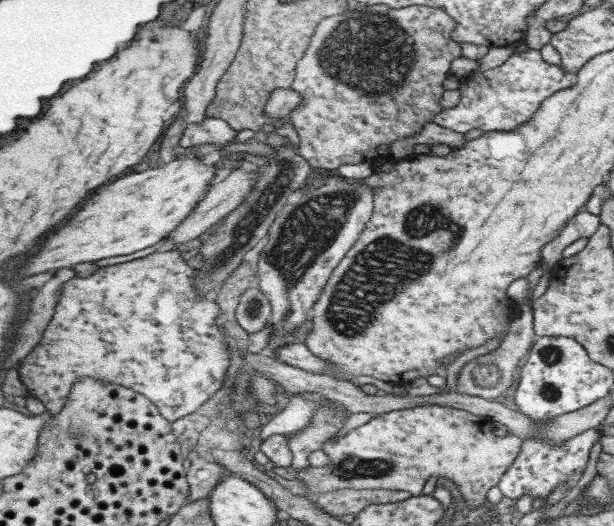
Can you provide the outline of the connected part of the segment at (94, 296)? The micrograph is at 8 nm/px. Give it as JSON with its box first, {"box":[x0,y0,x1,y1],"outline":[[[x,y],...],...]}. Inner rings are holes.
{"box":[20,247,231,422],"outline":[[[168,247],[163,250],[155,251],[143,258],[137,258],[128,262],[123,262],[111,266],[105,266],[98,269],[95,273],[88,277],[73,276],[71,281],[67,281],[67,285],[63,287],[63,293],[59,297],[55,315],[50,319],[47,329],[44,329],[40,339],[39,347],[37,345],[28,353],[28,355],[20,361],[20,376],[24,384],[29,388],[32,395],[44,403],[47,411],[53,414],[59,414],[64,409],[68,401],[69,394],[72,393],[72,385],[80,381],[81,378],[94,377],[98,380],[121,384],[130,387],[135,391],[146,395],[158,408],[160,412],[170,421],[174,422],[186,415],[195,413],[205,401],[209,401],[217,391],[226,388],[227,383],[225,375],[231,361],[231,349],[225,341],[224,328],[217,328],[217,316],[221,315],[216,302],[208,302],[204,295],[200,295],[199,280],[197,280],[197,270],[187,265],[187,259],[181,257],[178,250],[170,250]]]}

